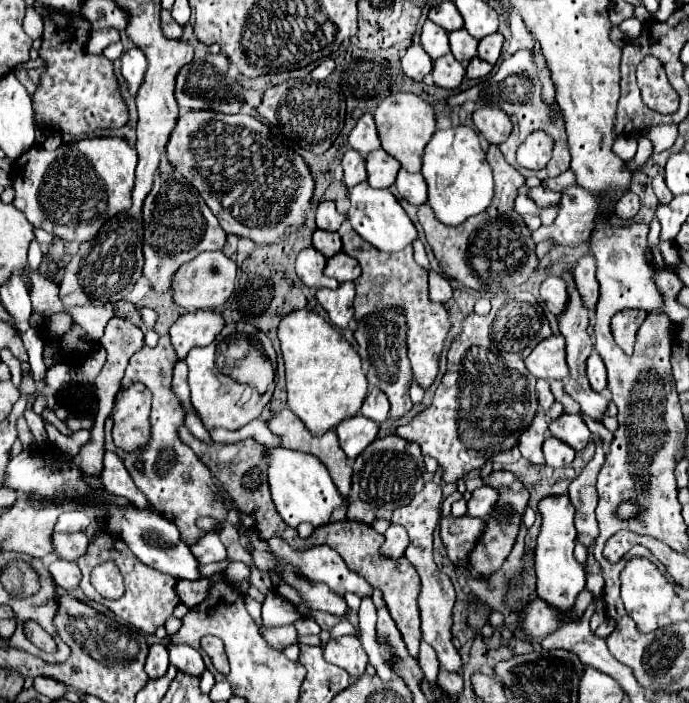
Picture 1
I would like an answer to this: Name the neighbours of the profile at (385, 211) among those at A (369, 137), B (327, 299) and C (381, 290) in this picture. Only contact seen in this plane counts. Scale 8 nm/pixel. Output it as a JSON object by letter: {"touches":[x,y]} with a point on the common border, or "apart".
{"A":"apart","B":"apart","C":{"touches":[370,242]}}

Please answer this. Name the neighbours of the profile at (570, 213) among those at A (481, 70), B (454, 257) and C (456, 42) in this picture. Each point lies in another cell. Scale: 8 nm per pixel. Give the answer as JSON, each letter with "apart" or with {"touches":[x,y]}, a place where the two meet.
{"A":"apart","B":{"touches":[532,239]},"C":"apart"}

